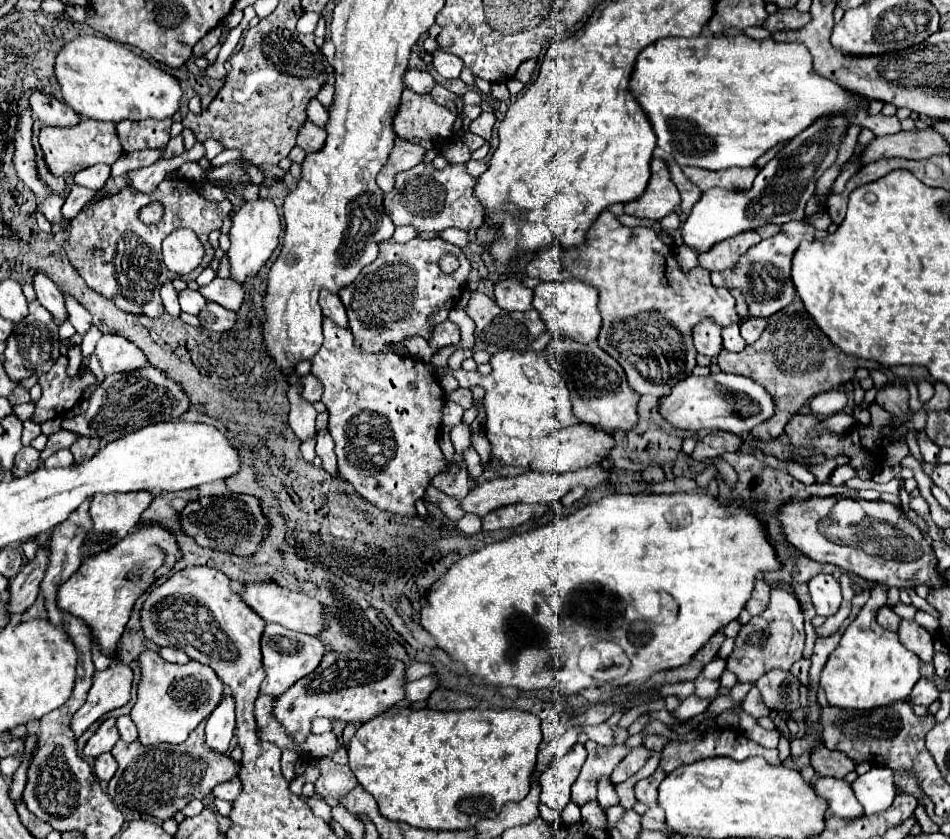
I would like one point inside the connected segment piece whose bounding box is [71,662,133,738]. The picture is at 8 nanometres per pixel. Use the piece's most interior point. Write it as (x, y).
(111, 688)

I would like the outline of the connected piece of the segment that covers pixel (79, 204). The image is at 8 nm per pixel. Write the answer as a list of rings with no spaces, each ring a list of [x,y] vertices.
[[[73,186],[71,188],[71,194],[67,196],[67,200],[65,200],[65,204],[63,204],[63,216],[65,218],[75,218],[77,216],[77,212],[81,212],[81,208],[87,204],[87,200],[91,200],[93,196],[95,196],[97,192],[89,192],[87,188],[83,188],[83,186]]]

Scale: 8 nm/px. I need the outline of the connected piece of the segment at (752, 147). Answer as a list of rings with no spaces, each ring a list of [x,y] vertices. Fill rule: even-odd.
[[[743,34],[735,36],[735,38],[729,38],[729,36],[697,36],[697,38],[665,38],[665,40],[657,40],[649,48],[641,50],[641,54],[637,56],[637,62],[635,62],[631,80],[629,80],[629,90],[631,90],[633,98],[637,100],[637,104],[647,114],[647,118],[651,122],[651,128],[653,128],[653,132],[657,136],[657,146],[663,148],[667,154],[671,154],[671,158],[679,166],[697,166],[697,168],[705,168],[705,170],[725,170],[725,168],[731,168],[731,166],[743,166],[743,168],[745,166],[753,166],[755,160],[761,154],[765,154],[767,150],[771,150],[777,142],[787,142],[787,140],[795,138],[801,130],[805,130],[819,116],[835,114],[835,112],[849,114],[853,124],[869,128],[875,136],[885,136],[885,134],[901,132],[901,122],[899,122],[897,116],[883,116],[883,114],[869,116],[867,114],[867,106],[865,106],[865,102],[861,102],[859,96],[855,96],[853,92],[849,92],[845,88],[841,88],[837,82],[819,76],[813,70],[813,66],[811,66],[809,50],[803,44],[797,44],[797,42],[775,42],[771,38],[767,38],[767,40],[753,40],[753,38],[743,36]]]

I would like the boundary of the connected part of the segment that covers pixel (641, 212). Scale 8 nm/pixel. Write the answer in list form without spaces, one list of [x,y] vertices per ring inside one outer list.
[[[653,158],[651,180],[647,184],[645,194],[633,202],[627,202],[625,212],[639,218],[661,220],[663,216],[671,214],[679,204],[681,204],[681,196],[669,176],[667,162],[663,158]]]

